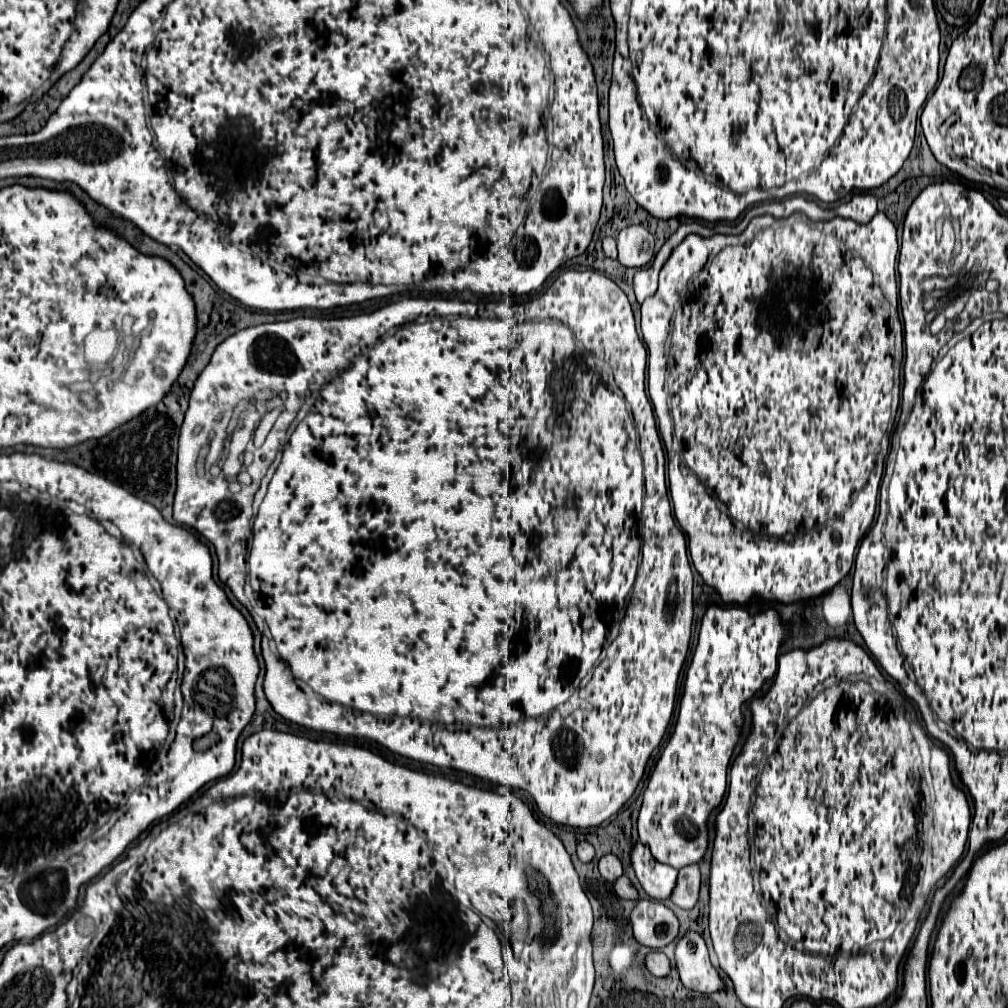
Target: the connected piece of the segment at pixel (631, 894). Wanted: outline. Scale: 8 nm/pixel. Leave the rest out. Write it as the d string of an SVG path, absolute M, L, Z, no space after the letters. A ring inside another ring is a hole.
M621 876L617 882L615 882L615 892L619 898L625 898L625 900L639 900L639 892L637 888L631 884L631 880L627 876Z

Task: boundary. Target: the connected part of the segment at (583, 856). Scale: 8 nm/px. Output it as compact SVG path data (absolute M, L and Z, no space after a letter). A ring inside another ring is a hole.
M579 842L579 846L577 846L577 856L579 856L579 860L581 862L591 862L593 858L595 858L595 848L589 844L589 842Z

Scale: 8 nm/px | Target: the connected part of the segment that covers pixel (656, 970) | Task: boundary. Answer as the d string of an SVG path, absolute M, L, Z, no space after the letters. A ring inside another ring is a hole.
M651 952L645 958L645 966L653 976L669 976L671 972L671 962L663 952Z

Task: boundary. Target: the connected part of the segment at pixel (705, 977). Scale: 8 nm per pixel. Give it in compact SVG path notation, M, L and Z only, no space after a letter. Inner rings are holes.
M693 930L683 932L675 942L677 942L677 948L675 948L677 970L681 976L681 982L687 988L703 994L725 990L725 982L709 962L707 948L703 948L705 942L697 932Z

